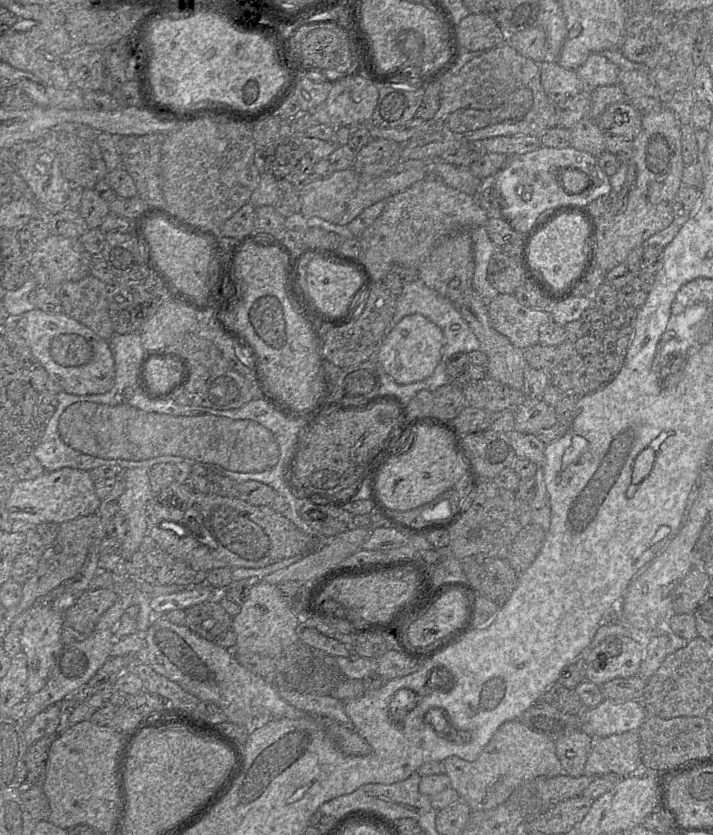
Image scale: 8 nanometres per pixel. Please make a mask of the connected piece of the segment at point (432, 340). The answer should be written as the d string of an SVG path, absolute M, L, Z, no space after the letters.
M421 314L405 316L386 334L378 352L376 363L398 384L406 385L431 376L442 357L443 331Z

